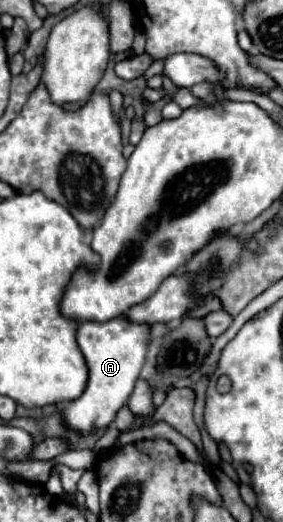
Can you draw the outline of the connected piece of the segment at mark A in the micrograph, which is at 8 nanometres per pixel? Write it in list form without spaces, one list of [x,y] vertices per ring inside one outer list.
[[[122,316],[110,322],[80,322],[76,340],[82,354],[86,354],[88,384],[82,396],[66,402],[62,408],[62,420],[68,430],[90,436],[108,428],[114,422],[118,410],[126,406],[128,398],[132,396],[134,384],[146,360],[148,326],[134,326],[134,322],[126,322]]]

